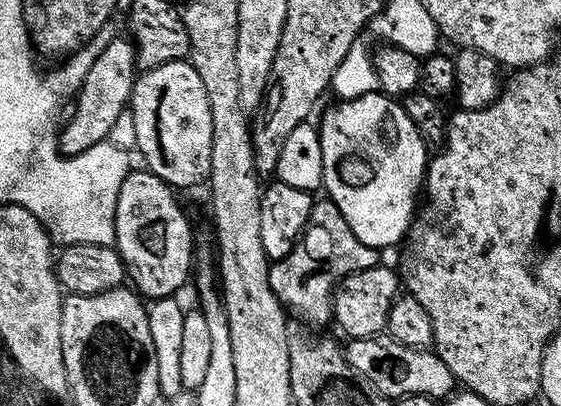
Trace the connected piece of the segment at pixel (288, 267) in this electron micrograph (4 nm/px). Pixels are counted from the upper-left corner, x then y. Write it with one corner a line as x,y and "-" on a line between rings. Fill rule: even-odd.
327,198
317,199
312,205
312,212
308,215
308,225
304,227
304,232
300,239
290,250
290,254
285,260
273,260
268,265
268,281
270,290
274,293
285,309
297,312
299,319
305,325
324,324
333,319
332,315
332,294
336,291
337,284
341,279
355,272
370,270
381,263
381,253
374,248
368,248
354,236
354,230
342,218
338,206
334,206

